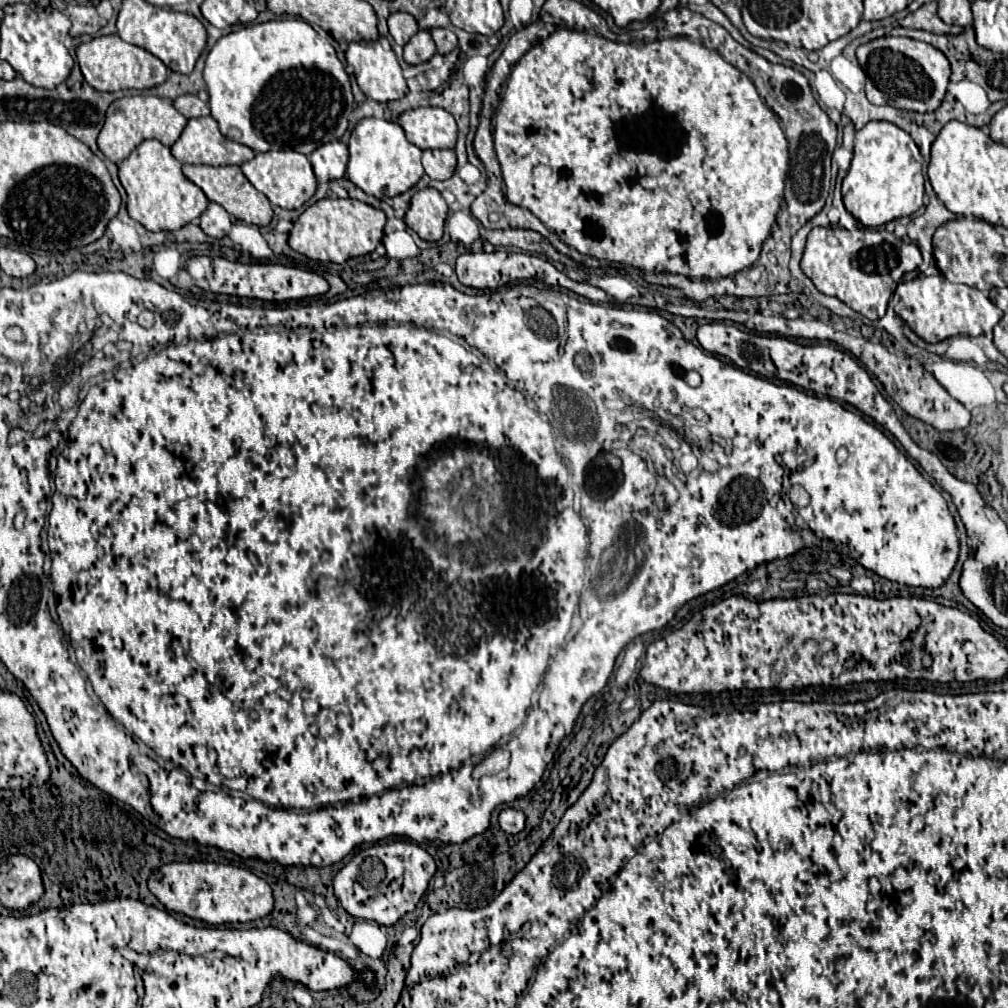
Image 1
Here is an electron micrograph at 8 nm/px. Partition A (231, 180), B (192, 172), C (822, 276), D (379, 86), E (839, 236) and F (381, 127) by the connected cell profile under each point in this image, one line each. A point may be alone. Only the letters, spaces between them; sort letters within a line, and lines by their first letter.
A B
C E
D
F

